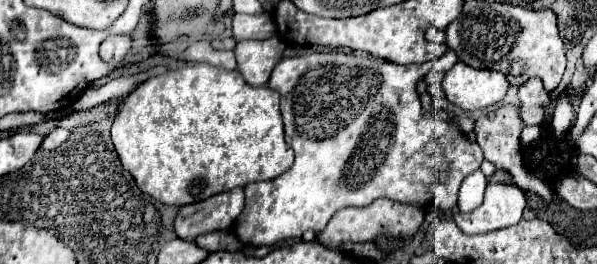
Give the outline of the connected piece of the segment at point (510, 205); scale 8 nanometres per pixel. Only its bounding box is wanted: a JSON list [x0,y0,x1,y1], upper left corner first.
[454,183,526,235]

